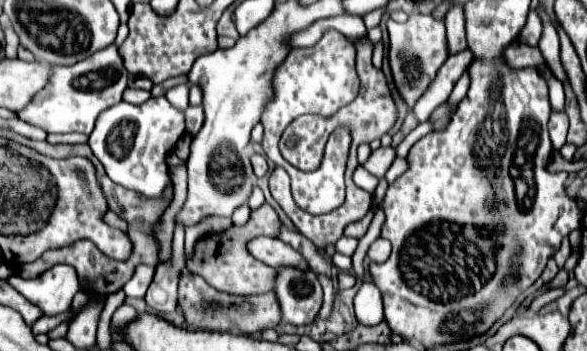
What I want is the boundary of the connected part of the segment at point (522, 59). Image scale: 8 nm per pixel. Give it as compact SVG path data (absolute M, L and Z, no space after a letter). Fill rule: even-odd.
M512 43L508 49L504 49L504 58L510 65L544 65L544 57L538 47L530 47L526 43Z

